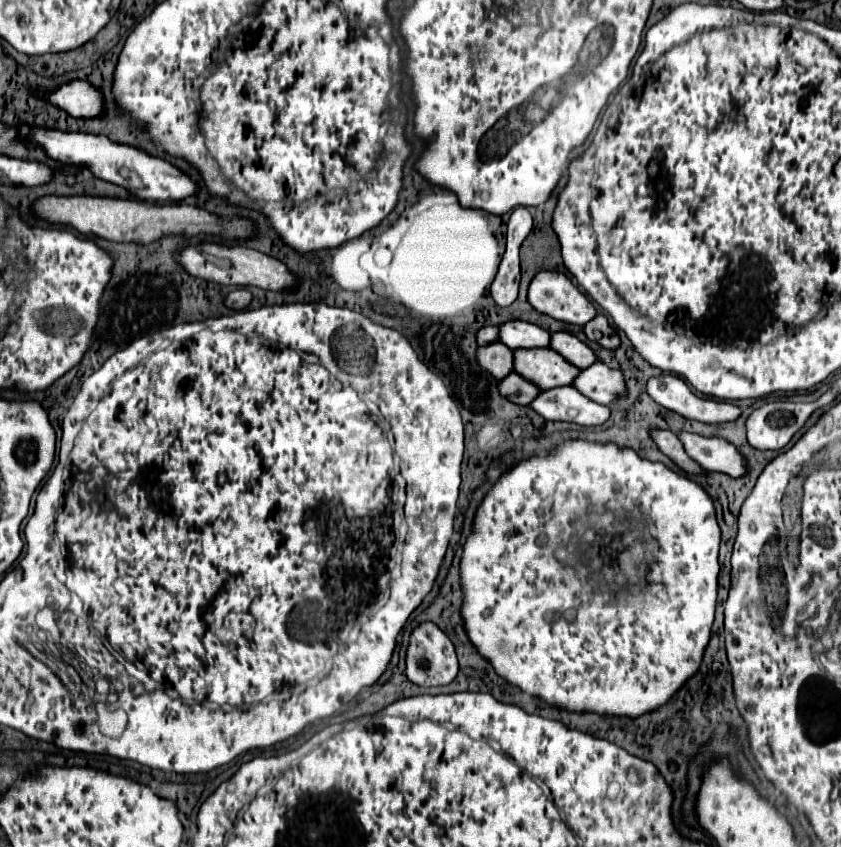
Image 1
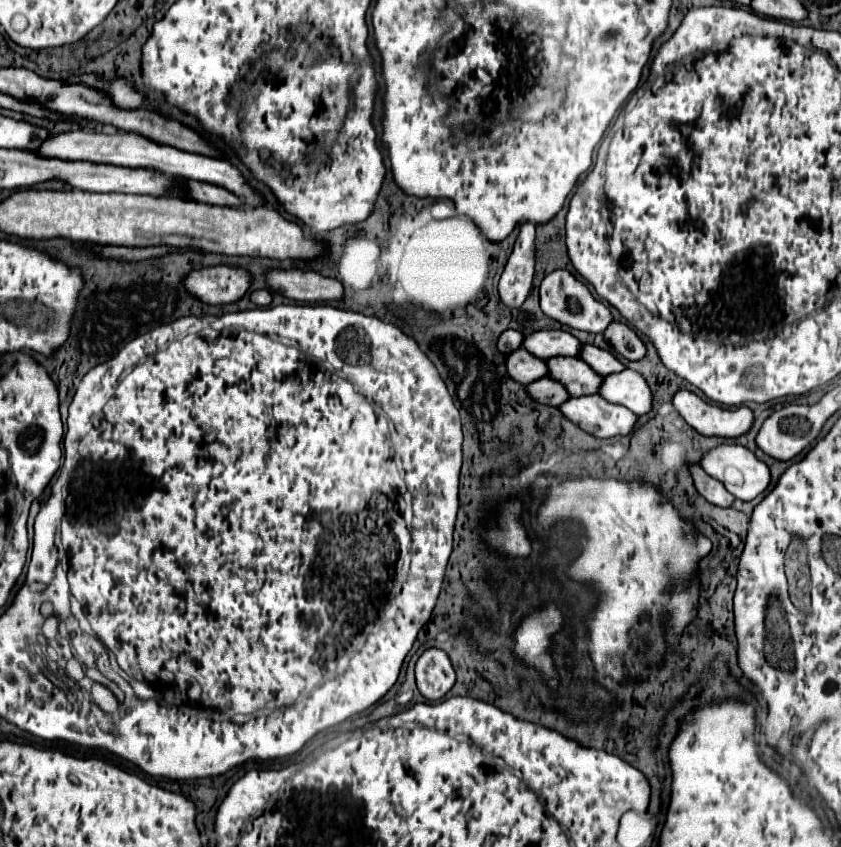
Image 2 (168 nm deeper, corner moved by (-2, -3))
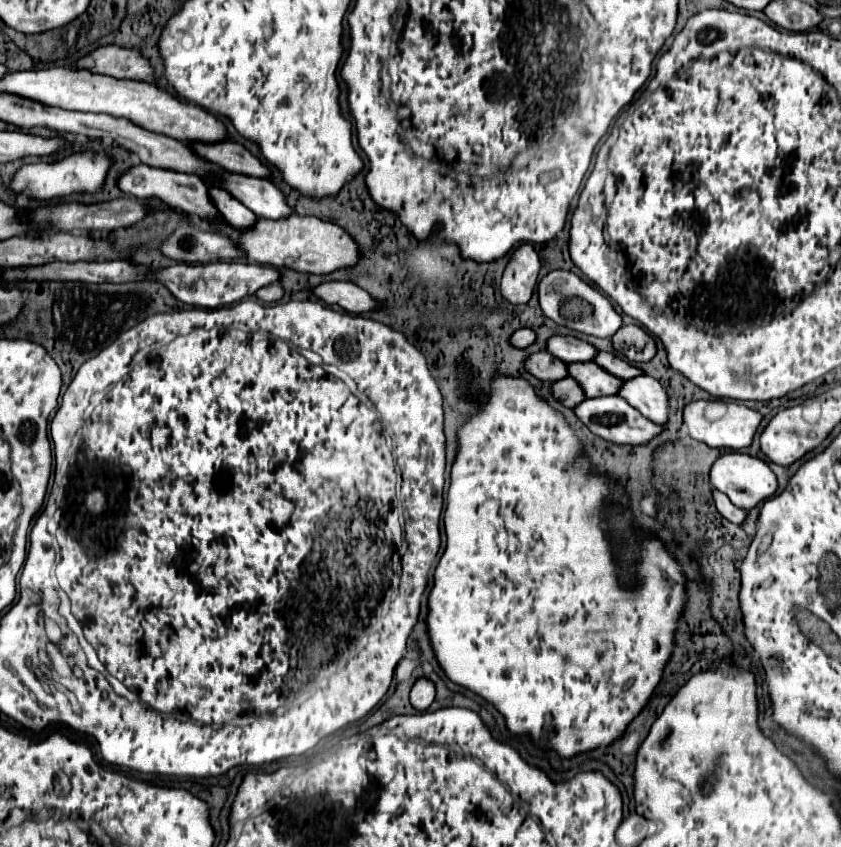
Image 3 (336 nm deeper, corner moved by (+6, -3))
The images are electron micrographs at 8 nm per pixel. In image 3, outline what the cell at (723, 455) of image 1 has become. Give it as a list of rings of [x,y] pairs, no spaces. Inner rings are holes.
[[[729,451],[721,455],[711,467],[709,481],[715,489],[723,491],[741,509],[753,509],[759,501],[769,499],[777,489],[777,479],[773,471],[767,467],[767,463],[747,453],[741,453],[741,451]]]

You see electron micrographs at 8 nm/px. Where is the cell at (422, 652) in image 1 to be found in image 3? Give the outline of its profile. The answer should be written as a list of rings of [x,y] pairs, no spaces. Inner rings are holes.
[[[419,677],[411,689],[411,705],[417,711],[425,711],[435,699],[435,683],[427,677]]]

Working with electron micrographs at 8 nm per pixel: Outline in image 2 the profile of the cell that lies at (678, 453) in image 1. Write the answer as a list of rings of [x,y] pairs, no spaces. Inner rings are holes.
[[[693,465],[693,467],[691,467],[691,475],[693,475],[693,481],[695,481],[697,491],[699,491],[709,503],[713,503],[713,505],[717,505],[717,507],[723,507],[723,509],[733,505],[735,497],[723,487],[721,481],[713,479],[711,475],[707,475],[699,465]]]

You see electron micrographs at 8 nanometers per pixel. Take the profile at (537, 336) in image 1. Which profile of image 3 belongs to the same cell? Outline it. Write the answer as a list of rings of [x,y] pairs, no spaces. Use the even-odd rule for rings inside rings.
[[[553,335],[547,339],[547,351],[553,353],[553,357],[575,363],[575,361],[591,361],[597,355],[597,349],[577,337],[571,335]]]

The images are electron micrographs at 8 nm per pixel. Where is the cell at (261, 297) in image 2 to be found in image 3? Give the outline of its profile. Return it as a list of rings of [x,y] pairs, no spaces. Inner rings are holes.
[[[273,283],[273,285],[265,285],[261,287],[257,293],[257,299],[263,301],[263,303],[275,303],[283,297],[283,287],[279,283]]]

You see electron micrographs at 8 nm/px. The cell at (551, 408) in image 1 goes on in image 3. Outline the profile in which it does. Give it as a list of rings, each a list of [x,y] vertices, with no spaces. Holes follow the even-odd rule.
[[[609,395],[609,397],[595,397],[595,399],[585,399],[581,401],[575,409],[575,415],[579,417],[579,421],[597,437],[611,441],[611,443],[625,443],[625,445],[641,445],[647,443],[649,439],[653,439],[659,431],[661,425],[645,419],[637,409],[629,407],[625,399],[619,399],[617,395]]]

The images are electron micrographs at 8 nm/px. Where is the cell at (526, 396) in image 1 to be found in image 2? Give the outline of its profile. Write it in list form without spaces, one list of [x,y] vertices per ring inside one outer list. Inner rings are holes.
[[[551,377],[539,379],[537,383],[531,383],[527,387],[529,387],[529,393],[533,395],[535,401],[545,403],[545,405],[553,405],[553,407],[559,407],[561,403],[565,403],[571,397],[567,393],[567,389],[559,381],[551,379]]]

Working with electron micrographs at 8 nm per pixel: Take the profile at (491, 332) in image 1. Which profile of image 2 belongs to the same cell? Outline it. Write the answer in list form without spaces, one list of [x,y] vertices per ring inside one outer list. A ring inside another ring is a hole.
[[[509,329],[509,331],[505,331],[505,335],[501,335],[497,347],[501,347],[501,351],[505,351],[509,355],[511,351],[517,351],[523,345],[523,339],[525,339],[523,333]]]

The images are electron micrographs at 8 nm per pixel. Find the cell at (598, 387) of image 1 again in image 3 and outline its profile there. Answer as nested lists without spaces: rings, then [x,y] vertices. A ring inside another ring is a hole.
[[[637,375],[623,381],[617,395],[653,423],[663,425],[667,421],[667,393],[661,383],[657,383],[657,379],[649,375]]]

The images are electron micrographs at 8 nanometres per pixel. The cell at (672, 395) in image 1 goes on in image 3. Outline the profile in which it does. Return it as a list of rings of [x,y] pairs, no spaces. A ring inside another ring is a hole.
[[[691,401],[683,407],[683,425],[687,427],[689,435],[697,441],[707,443],[709,447],[729,447],[729,449],[749,447],[761,419],[763,415],[759,411],[753,411],[741,403]]]

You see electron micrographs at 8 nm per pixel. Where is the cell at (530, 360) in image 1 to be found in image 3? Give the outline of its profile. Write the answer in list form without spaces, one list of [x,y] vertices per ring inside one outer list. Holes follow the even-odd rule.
[[[585,361],[585,363],[569,363],[569,375],[577,379],[579,387],[585,391],[585,397],[603,397],[615,395],[621,387],[621,379],[607,373],[599,365]]]

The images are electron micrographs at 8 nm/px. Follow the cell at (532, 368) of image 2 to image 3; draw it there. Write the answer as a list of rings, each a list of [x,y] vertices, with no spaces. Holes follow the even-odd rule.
[[[533,353],[525,359],[525,371],[539,381],[557,381],[567,377],[567,363],[555,359],[549,353]]]

